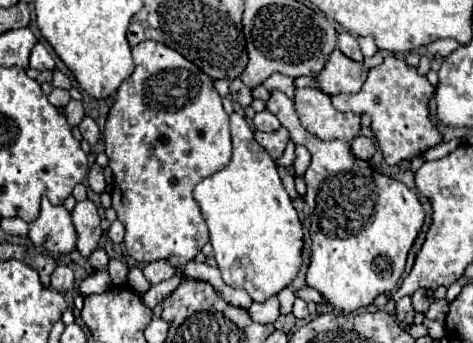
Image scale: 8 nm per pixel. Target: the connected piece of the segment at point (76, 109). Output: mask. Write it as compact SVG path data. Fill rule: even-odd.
M71 99L71 103L65 107L65 117L69 119L71 125L77 125L83 119L83 103Z

